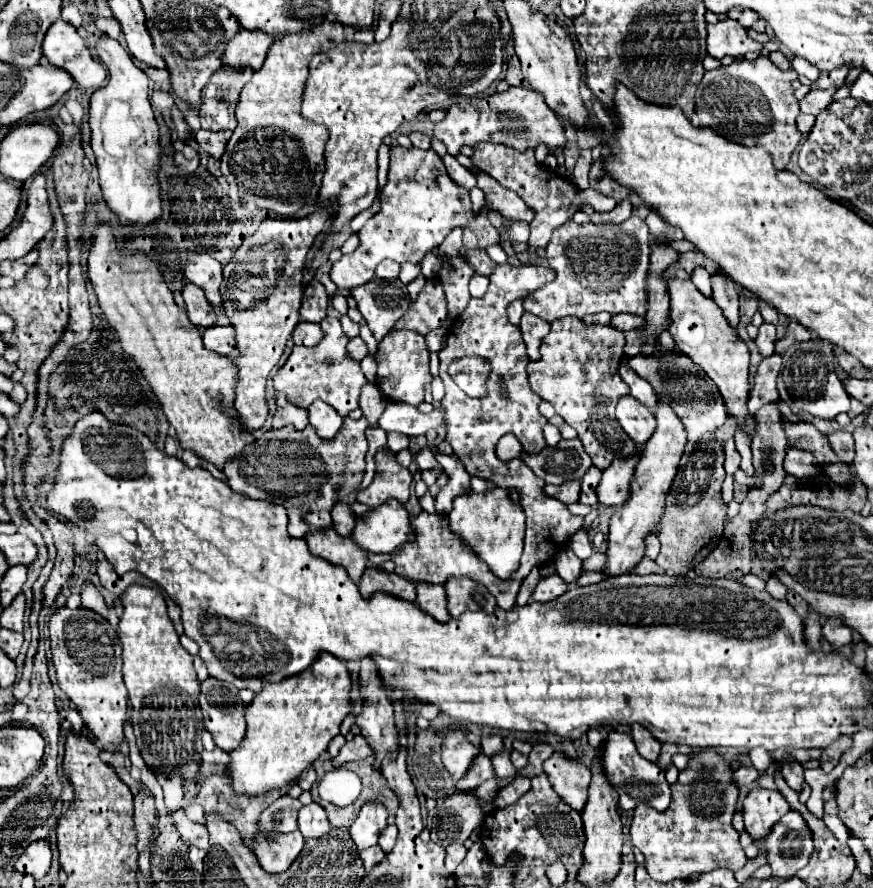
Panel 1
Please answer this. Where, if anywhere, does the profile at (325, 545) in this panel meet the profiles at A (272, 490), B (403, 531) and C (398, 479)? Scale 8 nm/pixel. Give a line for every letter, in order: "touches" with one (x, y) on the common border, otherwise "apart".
A: touches (318, 529)
B: touches (358, 545)
C: apart

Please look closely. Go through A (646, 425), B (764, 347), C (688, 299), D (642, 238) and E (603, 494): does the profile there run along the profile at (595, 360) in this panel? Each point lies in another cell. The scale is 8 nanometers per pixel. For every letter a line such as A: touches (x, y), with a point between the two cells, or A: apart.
A: touches (619, 422)
B: apart
C: apart
D: touches (566, 317)
E: touches (619, 457)

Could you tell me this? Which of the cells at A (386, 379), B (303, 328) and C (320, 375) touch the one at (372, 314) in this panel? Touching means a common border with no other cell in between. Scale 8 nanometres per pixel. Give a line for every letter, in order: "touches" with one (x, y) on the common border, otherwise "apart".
A: touches (387, 334)
B: apart
C: apart

